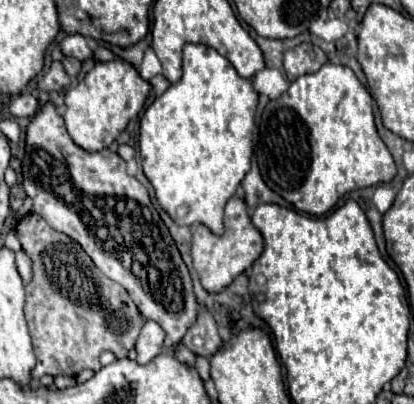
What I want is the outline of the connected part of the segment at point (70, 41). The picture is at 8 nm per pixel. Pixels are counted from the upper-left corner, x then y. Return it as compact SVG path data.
M70 34L66 36L62 42L60 42L60 50L64 56L74 56L78 58L80 62L88 60L92 56L92 50L88 48L86 40L80 36L80 34Z

